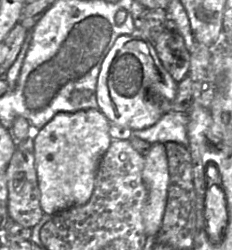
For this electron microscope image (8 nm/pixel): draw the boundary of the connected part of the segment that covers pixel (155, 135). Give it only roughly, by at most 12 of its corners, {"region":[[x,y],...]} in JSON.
{"region":[[167,112],[153,126],[132,130],[151,145],[189,147],[187,113]]}

